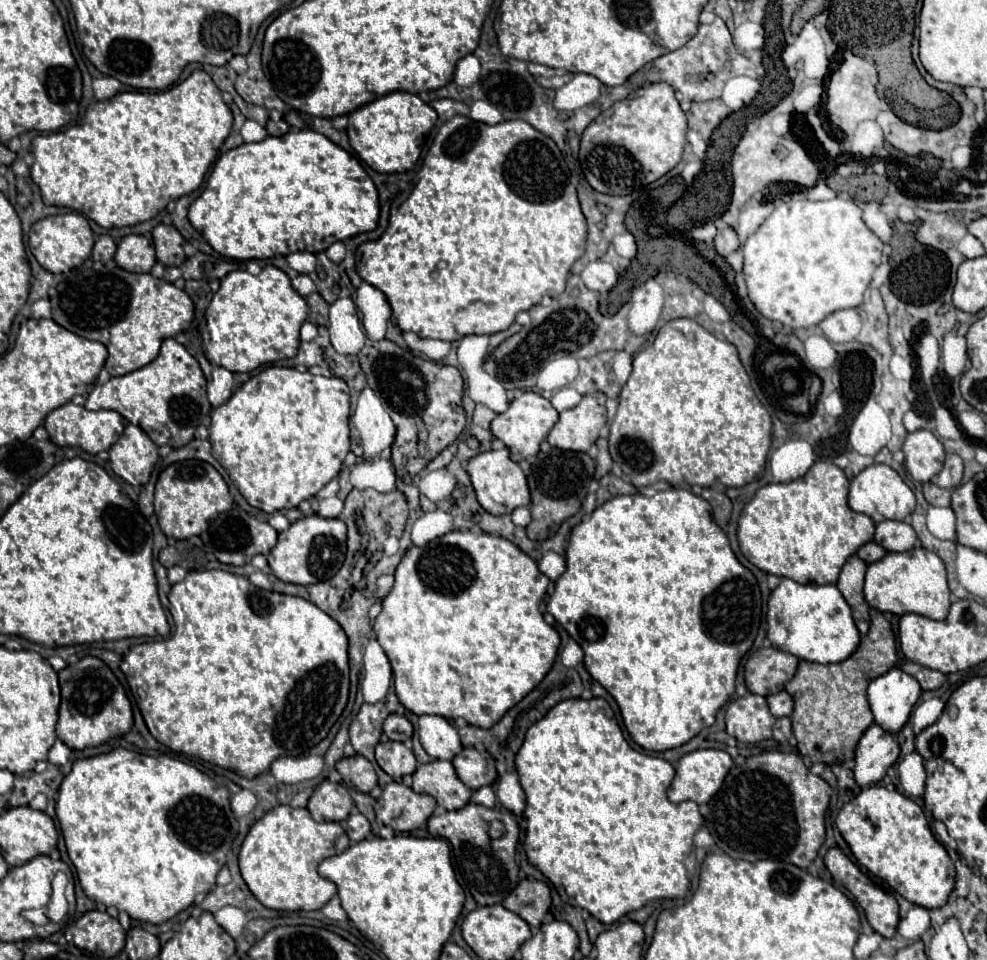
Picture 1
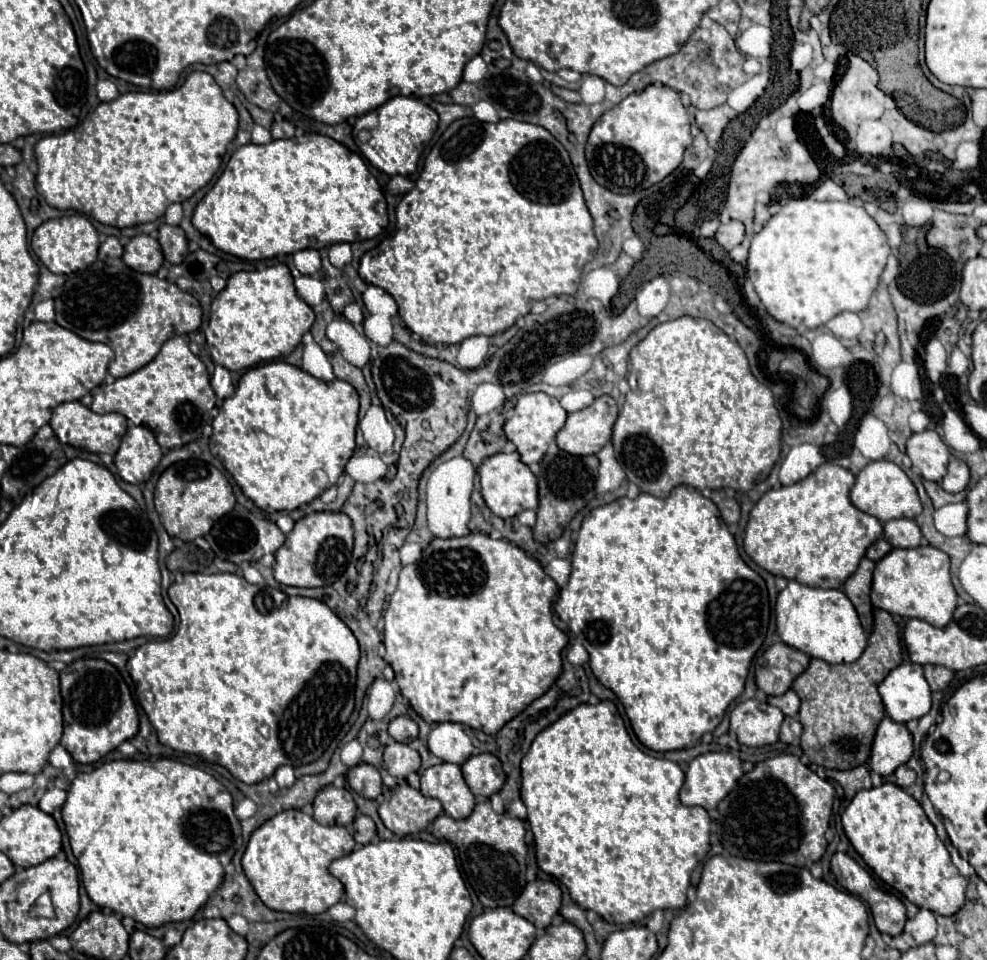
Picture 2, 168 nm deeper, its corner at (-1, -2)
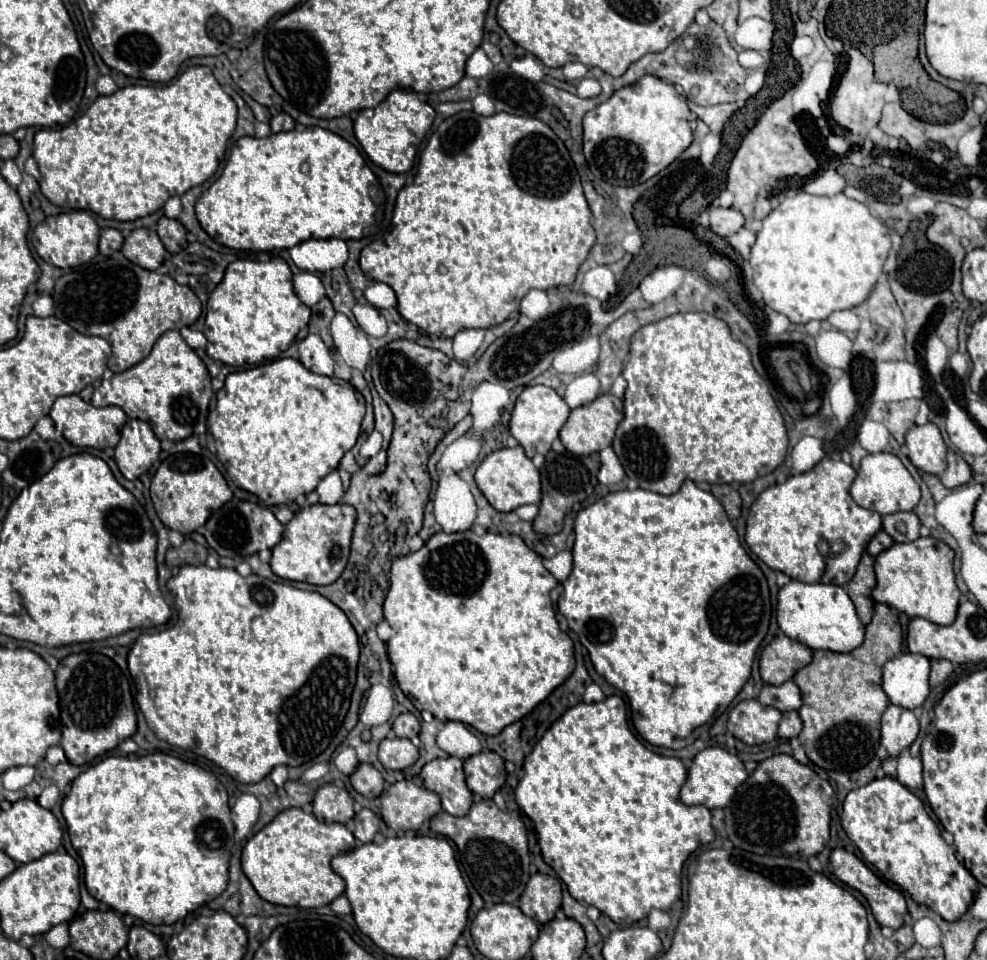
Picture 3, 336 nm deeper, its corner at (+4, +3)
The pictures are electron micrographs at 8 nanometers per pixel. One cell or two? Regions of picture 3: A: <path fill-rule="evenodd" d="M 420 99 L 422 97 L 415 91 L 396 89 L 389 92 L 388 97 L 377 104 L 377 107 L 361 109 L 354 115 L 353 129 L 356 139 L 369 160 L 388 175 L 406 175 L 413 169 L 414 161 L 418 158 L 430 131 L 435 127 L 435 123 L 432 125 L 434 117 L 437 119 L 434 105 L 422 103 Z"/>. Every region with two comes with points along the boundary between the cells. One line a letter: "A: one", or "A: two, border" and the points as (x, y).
A: one

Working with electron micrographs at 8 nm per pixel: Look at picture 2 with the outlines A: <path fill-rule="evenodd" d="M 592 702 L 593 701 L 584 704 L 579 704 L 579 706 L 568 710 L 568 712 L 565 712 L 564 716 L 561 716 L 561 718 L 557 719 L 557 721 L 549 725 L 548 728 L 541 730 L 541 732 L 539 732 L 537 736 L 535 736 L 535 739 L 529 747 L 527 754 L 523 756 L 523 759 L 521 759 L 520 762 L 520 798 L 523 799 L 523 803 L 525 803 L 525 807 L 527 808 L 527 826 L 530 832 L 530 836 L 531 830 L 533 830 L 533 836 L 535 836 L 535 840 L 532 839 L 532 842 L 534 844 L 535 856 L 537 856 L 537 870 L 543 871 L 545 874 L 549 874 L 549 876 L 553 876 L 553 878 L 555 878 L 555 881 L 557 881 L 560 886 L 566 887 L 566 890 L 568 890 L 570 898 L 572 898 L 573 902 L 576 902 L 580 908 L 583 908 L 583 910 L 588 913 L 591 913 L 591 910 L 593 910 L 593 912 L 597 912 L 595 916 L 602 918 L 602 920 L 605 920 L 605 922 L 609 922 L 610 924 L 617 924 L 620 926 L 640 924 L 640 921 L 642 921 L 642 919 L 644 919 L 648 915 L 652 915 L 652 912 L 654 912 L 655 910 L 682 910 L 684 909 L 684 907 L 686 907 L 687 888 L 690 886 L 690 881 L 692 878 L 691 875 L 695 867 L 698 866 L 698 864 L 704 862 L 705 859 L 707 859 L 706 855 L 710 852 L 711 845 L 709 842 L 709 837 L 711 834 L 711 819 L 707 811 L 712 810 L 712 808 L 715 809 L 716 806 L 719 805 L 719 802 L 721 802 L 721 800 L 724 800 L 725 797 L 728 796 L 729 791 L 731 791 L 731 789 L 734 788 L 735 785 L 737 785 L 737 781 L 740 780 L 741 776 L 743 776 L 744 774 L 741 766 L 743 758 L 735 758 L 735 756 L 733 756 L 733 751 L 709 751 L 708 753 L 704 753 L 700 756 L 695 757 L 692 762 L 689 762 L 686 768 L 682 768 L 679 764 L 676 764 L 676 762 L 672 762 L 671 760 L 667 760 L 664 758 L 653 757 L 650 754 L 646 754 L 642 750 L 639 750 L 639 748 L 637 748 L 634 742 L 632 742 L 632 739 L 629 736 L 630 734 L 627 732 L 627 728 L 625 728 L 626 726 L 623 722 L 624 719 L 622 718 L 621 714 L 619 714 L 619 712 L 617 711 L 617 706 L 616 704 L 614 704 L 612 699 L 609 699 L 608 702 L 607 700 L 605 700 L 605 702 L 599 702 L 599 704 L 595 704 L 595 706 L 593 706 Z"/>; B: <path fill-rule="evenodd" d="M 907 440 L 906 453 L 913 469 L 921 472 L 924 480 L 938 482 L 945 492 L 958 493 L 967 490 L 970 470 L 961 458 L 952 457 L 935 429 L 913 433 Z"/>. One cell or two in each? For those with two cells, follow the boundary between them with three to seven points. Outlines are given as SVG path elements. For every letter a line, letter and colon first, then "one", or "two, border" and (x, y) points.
A: two, border (685, 768), (683, 783), (678, 792), (679, 799), (685, 805), (699, 806), (707, 810)
B: two, border (951, 456), (948, 459), (946, 471), (940, 482)

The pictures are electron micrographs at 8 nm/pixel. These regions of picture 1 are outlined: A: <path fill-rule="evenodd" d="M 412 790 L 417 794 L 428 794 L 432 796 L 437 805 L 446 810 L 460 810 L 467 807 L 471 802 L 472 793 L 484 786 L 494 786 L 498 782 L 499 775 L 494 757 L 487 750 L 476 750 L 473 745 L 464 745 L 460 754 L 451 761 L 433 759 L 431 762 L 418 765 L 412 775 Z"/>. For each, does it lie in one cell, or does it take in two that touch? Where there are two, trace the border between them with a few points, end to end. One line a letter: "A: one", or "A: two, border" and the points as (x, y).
A: two, border (451, 760), (457, 777), (473, 790)

